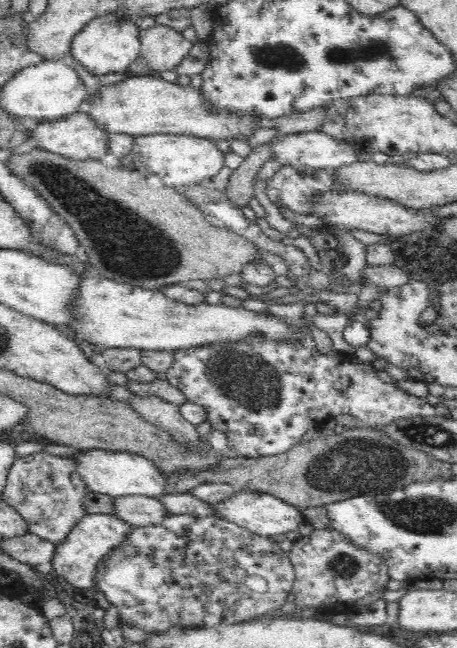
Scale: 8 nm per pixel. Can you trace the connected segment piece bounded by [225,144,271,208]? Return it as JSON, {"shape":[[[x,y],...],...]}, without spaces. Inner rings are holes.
{"shape":[[[268,144],[262,145],[246,156],[239,168],[233,170],[225,190],[232,203],[242,208],[249,206],[250,200],[255,198],[254,174],[269,159],[271,154],[268,154]]]}

